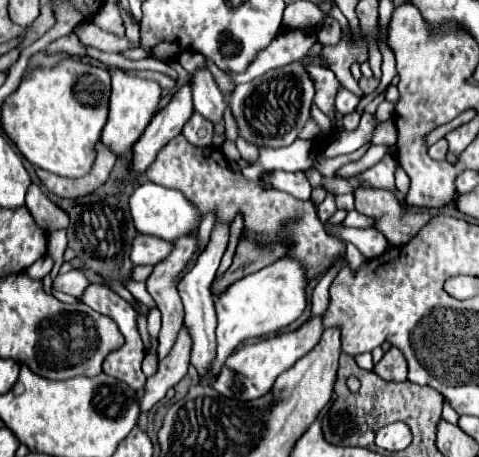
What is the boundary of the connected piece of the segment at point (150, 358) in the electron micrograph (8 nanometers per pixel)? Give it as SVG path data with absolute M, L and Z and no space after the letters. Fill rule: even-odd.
M147 353L142 362L142 371L145 376L148 378L155 374L158 369L159 359L157 354Z

